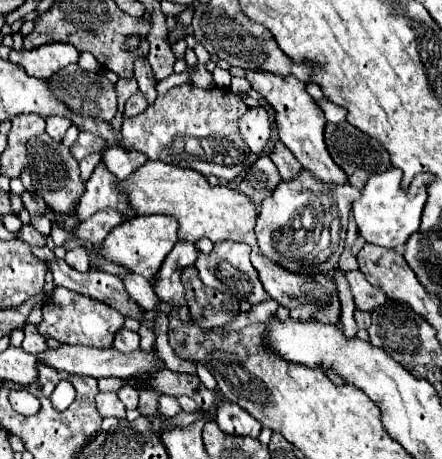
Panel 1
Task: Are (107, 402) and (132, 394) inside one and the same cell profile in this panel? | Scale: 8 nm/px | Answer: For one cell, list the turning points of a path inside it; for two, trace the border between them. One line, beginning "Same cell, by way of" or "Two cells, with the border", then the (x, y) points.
Two cells, with the border (117, 393), (118, 397), (120, 398), (120, 401), (122, 401), (124, 407), (127, 410)

